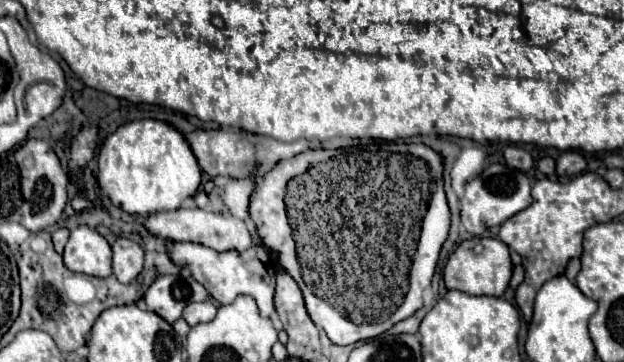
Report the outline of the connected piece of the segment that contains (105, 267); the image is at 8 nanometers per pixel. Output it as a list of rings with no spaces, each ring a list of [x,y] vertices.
[[[86,225],[76,227],[64,247],[64,265],[74,273],[92,277],[112,275],[112,249],[108,241]]]

